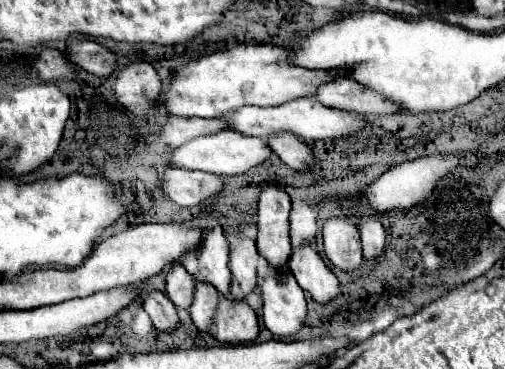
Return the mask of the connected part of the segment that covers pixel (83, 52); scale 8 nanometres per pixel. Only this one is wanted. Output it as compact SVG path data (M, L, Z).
M70 38L68 58L94 76L112 76L116 70L116 56L106 46L88 38Z

